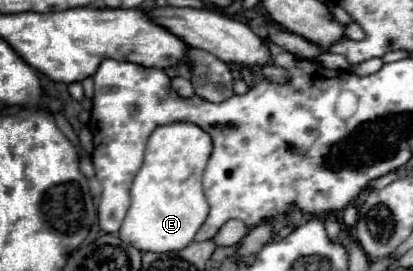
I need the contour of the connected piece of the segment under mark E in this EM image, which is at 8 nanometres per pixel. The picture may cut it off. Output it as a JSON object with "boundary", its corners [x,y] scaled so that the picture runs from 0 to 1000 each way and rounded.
{"boundary":[[[441,450],[441,458],[378,472],[354,531],[349,605],[334,627],[315,694],[320,745],[286,849],[286,871],[295,878],[295,893],[320,900],[339,930],[412,930],[412,923],[441,923],[441,908],[455,908],[470,886],[470,863],[494,827],[504,790],[504,745],[489,708],[489,635],[499,620],[508,568],[513,568],[513,509],[470,458]]]}

